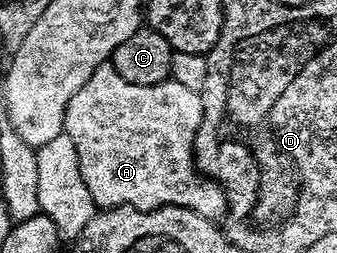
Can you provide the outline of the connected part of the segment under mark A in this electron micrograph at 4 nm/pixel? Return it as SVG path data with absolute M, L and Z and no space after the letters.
M110 63L98 65L93 71L93 75L89 75L85 87L81 87L81 91L77 91L77 95L73 95L73 99L69 99L69 107L65 111L65 123L63 124L63 132L67 133L68 137L72 139L77 149L77 161L80 163L81 177L85 181L85 186L89 189L96 207L105 210L116 209L119 205L132 205L135 209L148 210L159 209L162 205L176 205L177 207L197 211L197 215L218 222L227 212L227 196L223 194L223 189L218 181L204 177L195 166L195 136L201 127L202 114L203 99L201 94L197 91L189 91L189 87L185 87L182 83L170 79L152 85L129 83L129 79L121 79L121 75L117 75L117 71Z

